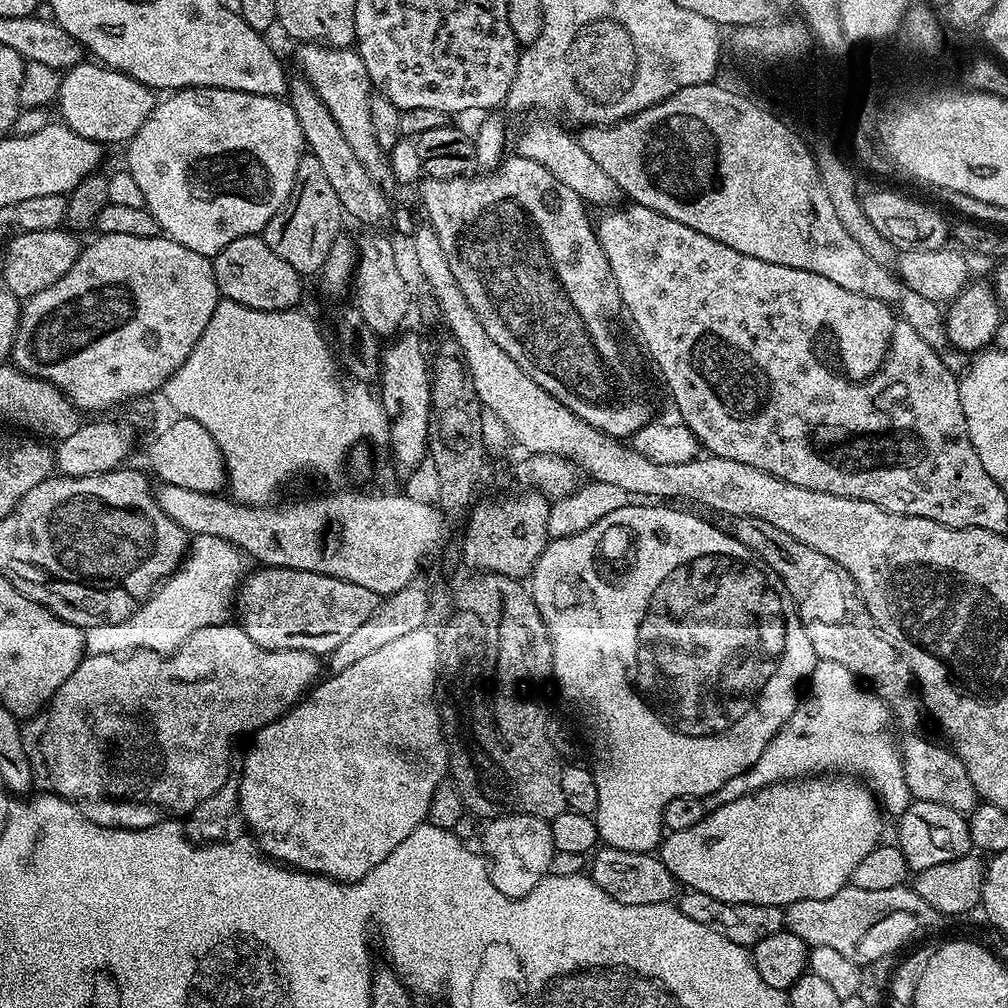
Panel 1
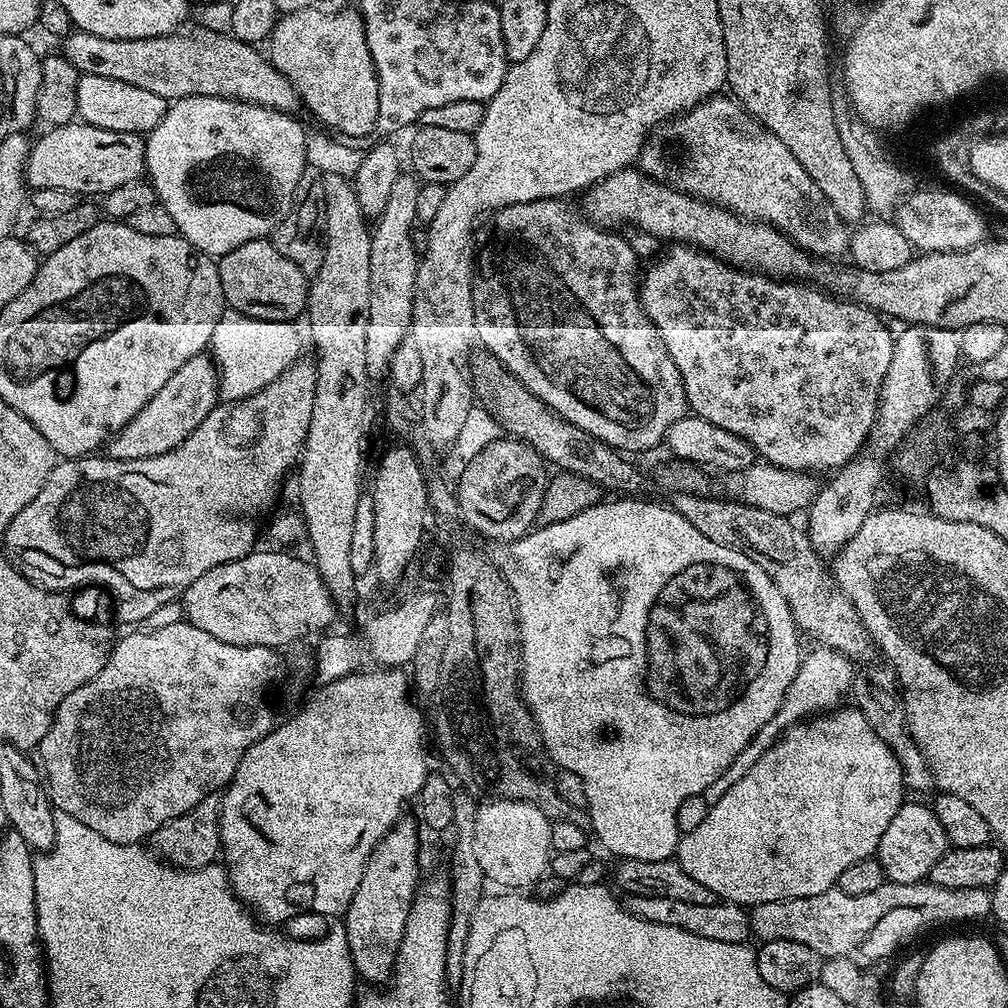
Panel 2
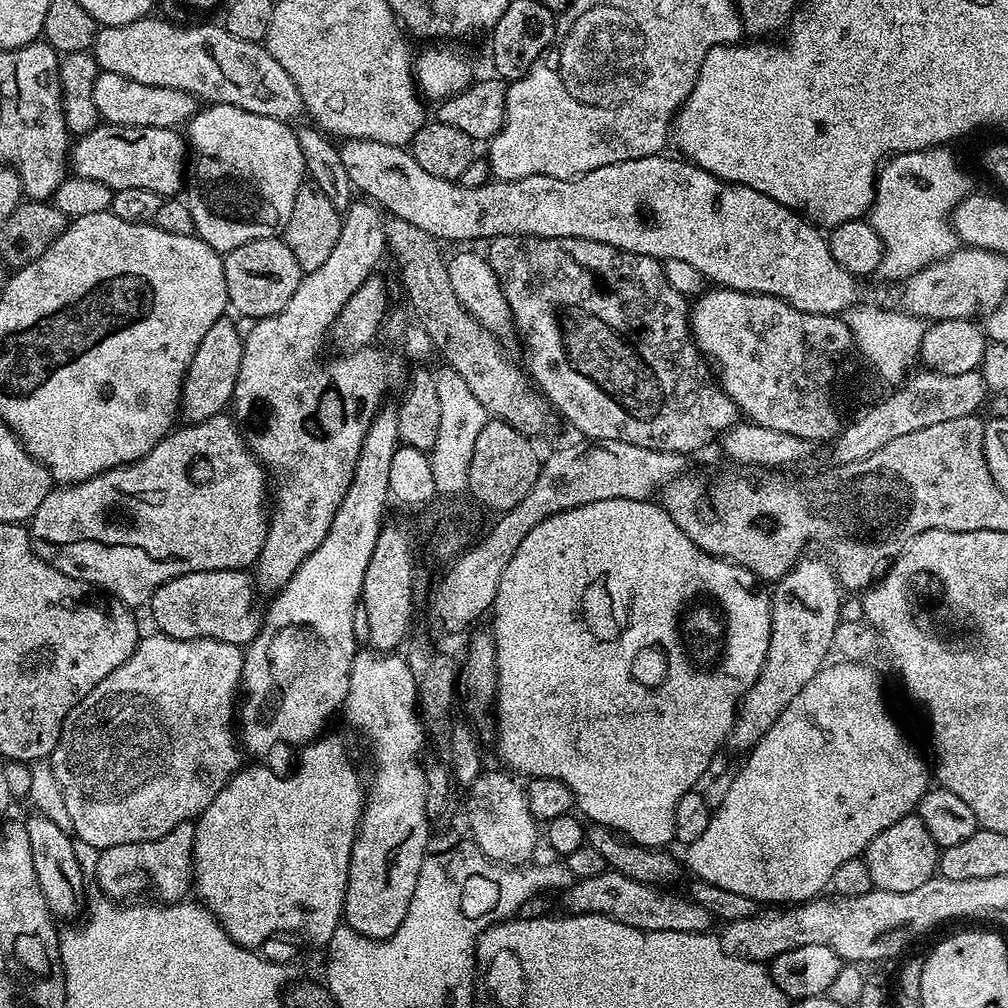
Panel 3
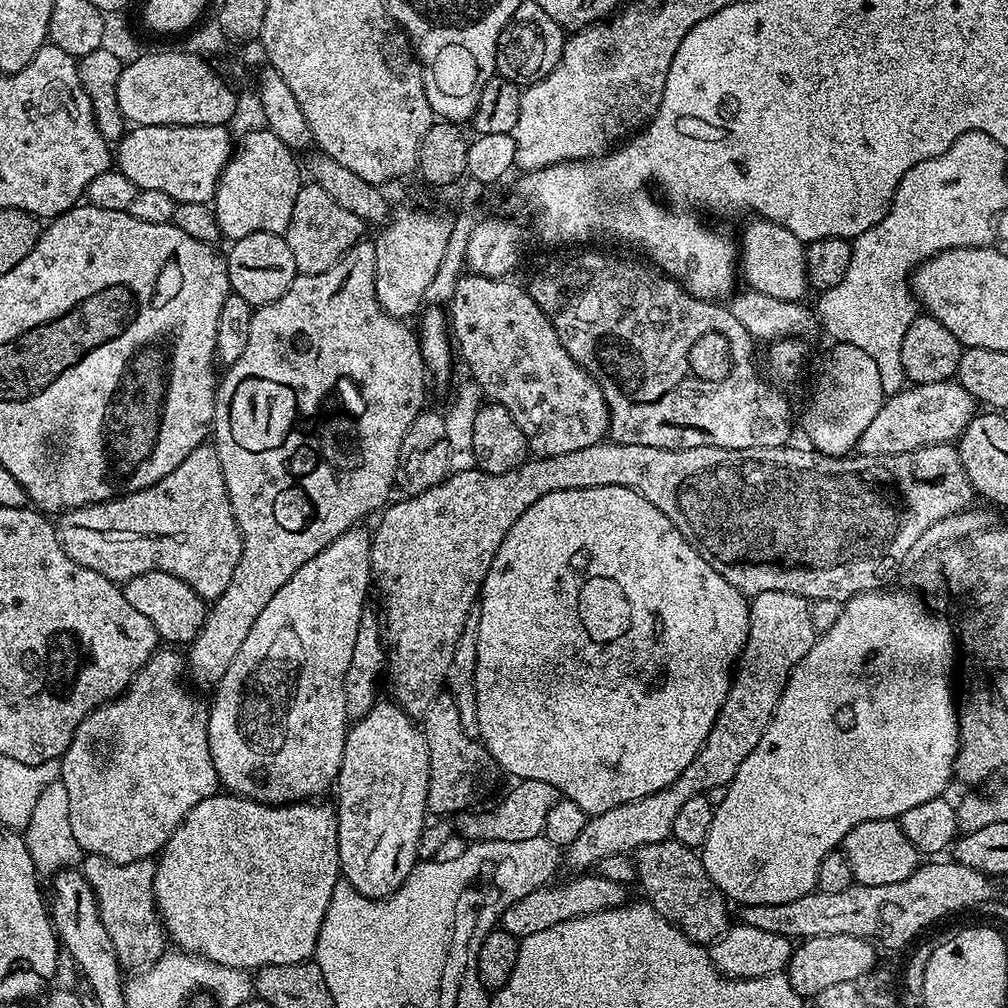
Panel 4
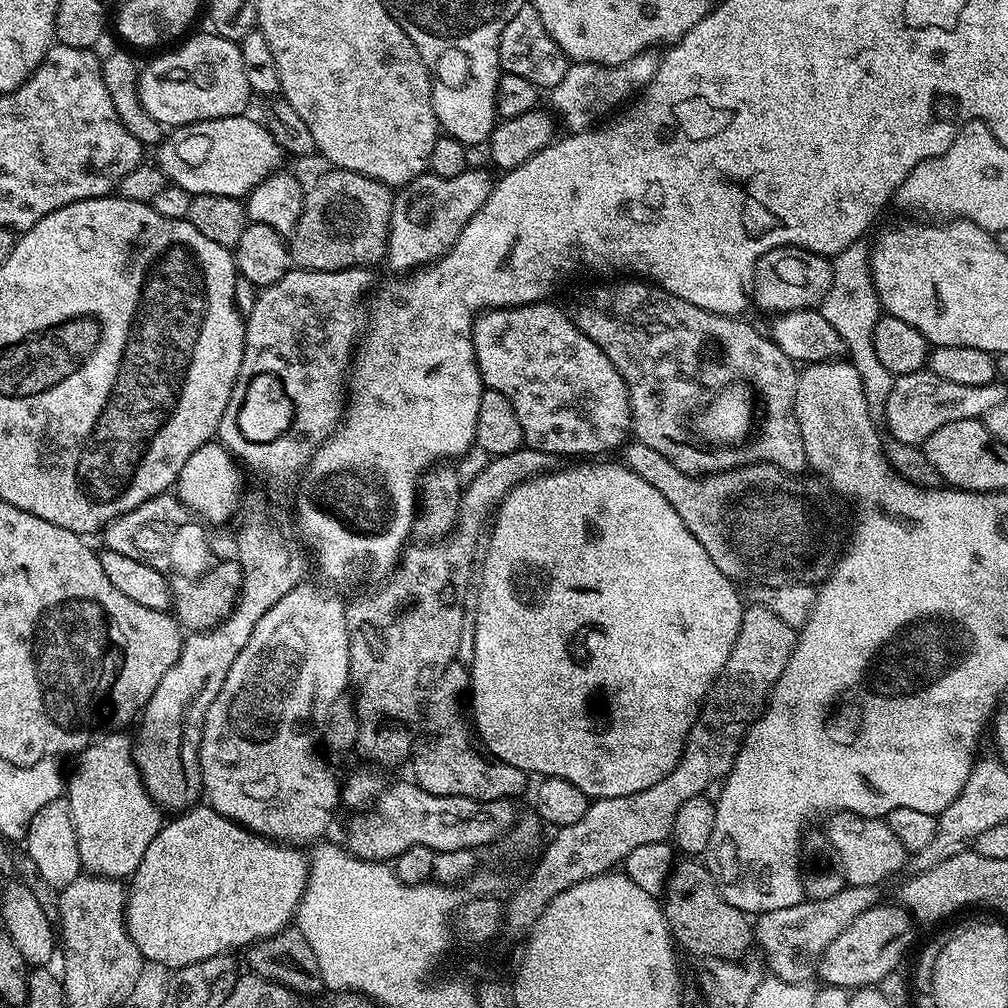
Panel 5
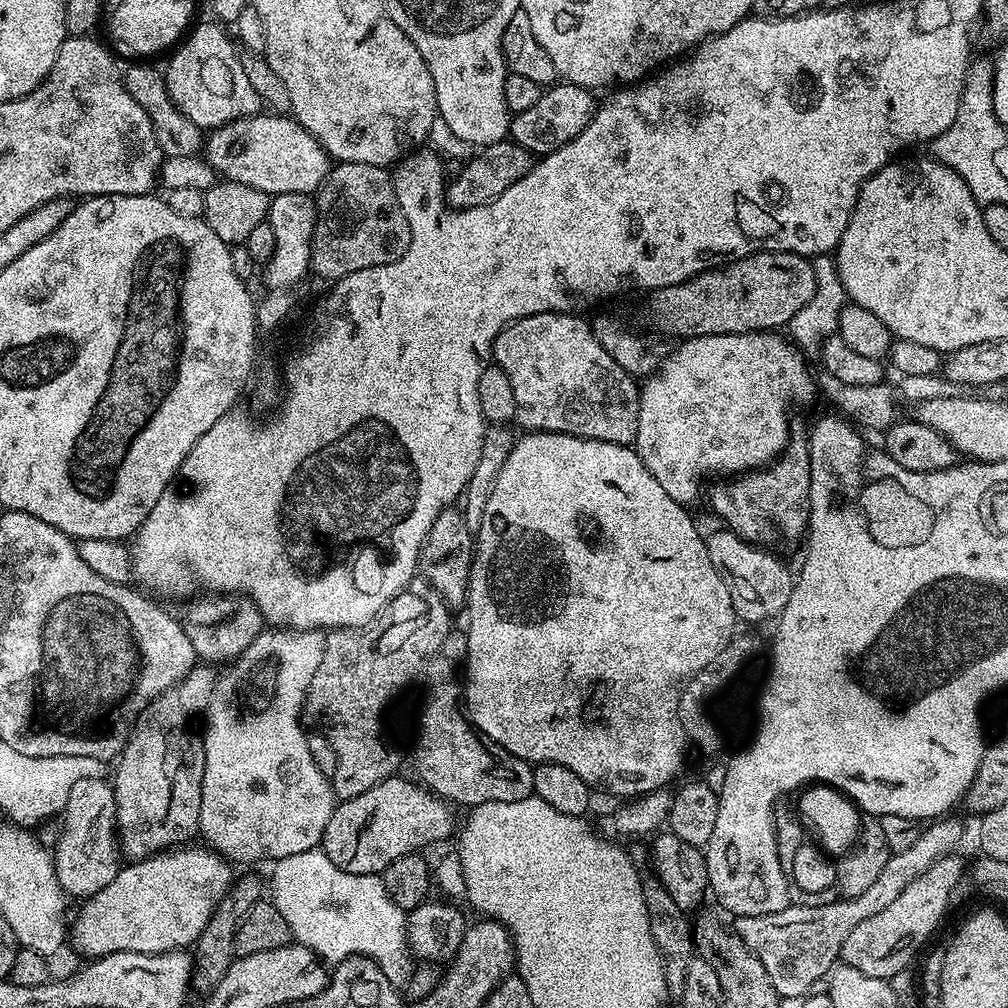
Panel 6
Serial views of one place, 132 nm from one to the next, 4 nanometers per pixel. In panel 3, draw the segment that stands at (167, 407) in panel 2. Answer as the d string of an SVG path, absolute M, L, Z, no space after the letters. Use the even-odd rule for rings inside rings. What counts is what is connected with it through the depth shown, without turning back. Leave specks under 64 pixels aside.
M221 318L206 330L194 358L184 375L184 385L180 391L182 416L187 423L197 424L206 418L221 415L231 405L234 386L238 382L238 370L242 366L244 336L236 329L236 324L229 318Z

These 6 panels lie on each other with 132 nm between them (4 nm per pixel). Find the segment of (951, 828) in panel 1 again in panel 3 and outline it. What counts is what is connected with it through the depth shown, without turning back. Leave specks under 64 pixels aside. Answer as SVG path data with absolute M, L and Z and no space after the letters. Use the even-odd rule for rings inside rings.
M916 814L898 818L894 826L886 826L886 830L882 830L882 834L873 838L864 849L862 858L866 862L866 870L870 872L873 889L881 892L918 890L922 882L931 880L938 872L936 843Z

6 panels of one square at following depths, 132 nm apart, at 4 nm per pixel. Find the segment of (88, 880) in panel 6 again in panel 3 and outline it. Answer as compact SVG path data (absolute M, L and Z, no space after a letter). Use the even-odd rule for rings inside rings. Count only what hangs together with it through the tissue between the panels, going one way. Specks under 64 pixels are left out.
M163 634L155 635L145 635L134 654L130 654L130 658L126 658L126 662L122 662L122 666L118 666L114 674L102 678L102 682L98 682L98 686L94 686L94 690L90 690L90 694L86 694L86 698L82 698L82 702L78 702L78 706L74 706L70 714L66 714L62 730L58 734L58 742L50 757L54 778L63 789L66 811L70 814L71 831L75 839L81 844L94 846L97 850L130 842L150 842L154 838L170 834L174 826L195 821L206 810L206 806L210 806L210 802L218 798L221 790L242 767L241 749L234 735L234 705L241 691L244 648L221 640L179 640Z

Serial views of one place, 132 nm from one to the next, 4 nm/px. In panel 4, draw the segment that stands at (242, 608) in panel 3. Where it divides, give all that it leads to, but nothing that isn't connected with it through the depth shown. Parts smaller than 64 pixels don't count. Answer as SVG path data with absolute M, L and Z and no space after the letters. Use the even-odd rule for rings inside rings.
M143 572L137 576L127 577L123 581L124 597L138 614L150 618L157 637L161 641L169 640L169 645L187 646L202 630L206 615L206 602L182 578L174 578L174 574L165 572Z

